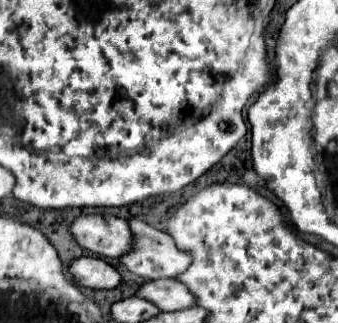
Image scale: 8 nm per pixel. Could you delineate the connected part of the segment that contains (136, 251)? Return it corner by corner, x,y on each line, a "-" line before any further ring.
129,218
127,220
129,224
129,230
133,234
133,244
131,244
131,252
125,252
123,256
119,256
119,264
145,278
145,280
155,280
155,278
175,278
179,272
185,272
187,270
187,264
191,260
187,260
187,256
183,256
179,252
179,248
175,248
175,242
163,232
163,230
157,230
145,222
141,222
139,218

